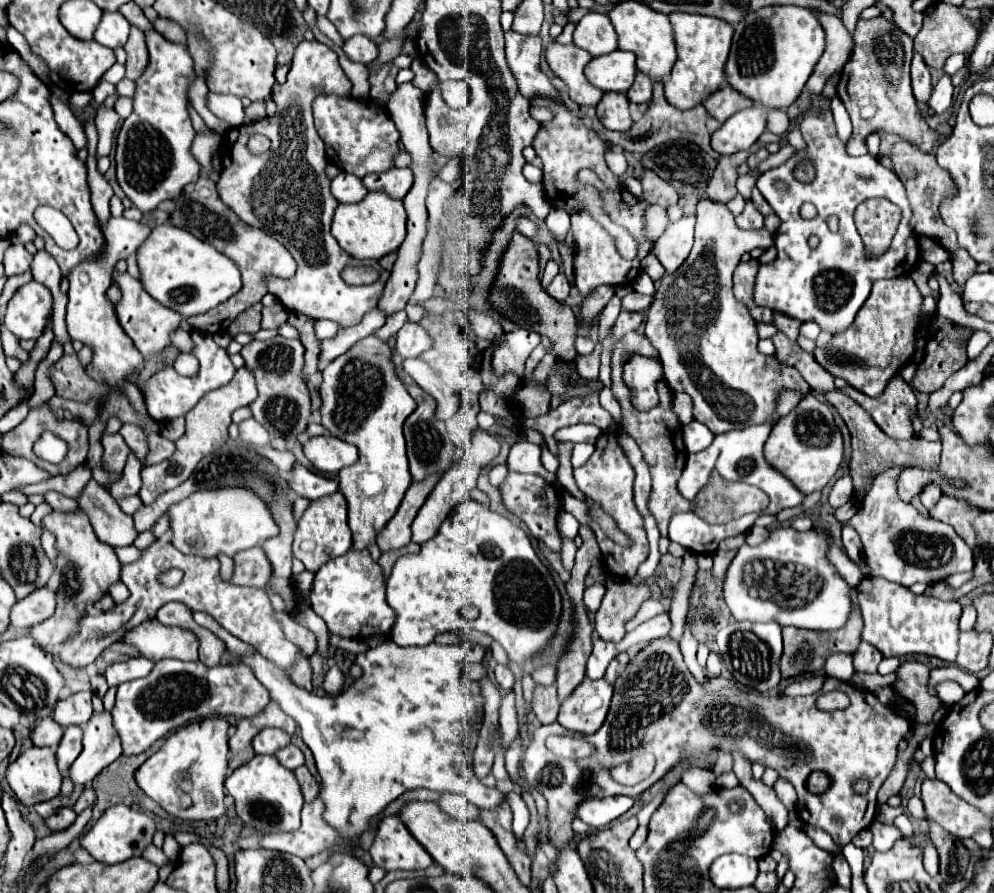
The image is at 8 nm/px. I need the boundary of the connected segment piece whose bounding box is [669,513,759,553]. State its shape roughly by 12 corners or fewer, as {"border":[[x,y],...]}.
{"border":[[675,513],[669,539],[697,553],[713,553],[725,537],[747,533],[759,513],[707,525]]}

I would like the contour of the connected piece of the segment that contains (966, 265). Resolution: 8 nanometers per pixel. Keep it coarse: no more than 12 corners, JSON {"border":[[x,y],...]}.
{"border":[[901,141],[891,151],[907,189],[917,235],[951,254],[963,289],[977,273],[957,235],[939,215],[953,179],[931,153]]}

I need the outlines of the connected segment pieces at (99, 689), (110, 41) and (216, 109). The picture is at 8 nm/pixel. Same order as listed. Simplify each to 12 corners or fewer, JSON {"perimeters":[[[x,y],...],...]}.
{"perimeters":[[[105,676],[91,678],[91,688],[97,696],[103,696],[109,689]],[[105,11],[95,41],[109,49],[123,47],[129,21]],[[209,93],[209,109],[231,127],[243,125],[243,105],[235,95]]]}

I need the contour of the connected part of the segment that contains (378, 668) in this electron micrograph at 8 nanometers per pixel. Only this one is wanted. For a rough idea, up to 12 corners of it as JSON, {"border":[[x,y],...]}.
{"border":[[483,646],[353,663],[337,697],[249,665],[297,721],[323,817],[357,841],[403,793],[455,791],[483,713]]}

